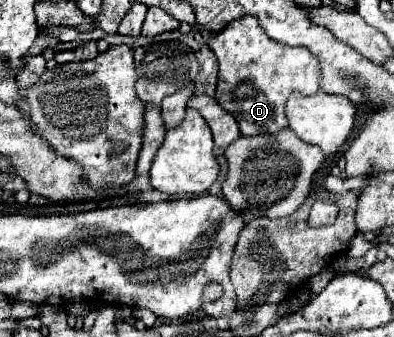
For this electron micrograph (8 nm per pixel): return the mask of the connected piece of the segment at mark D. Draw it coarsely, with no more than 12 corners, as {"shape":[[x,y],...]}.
{"shape":[[254,16],[208,42],[216,100],[244,136],[288,126],[290,92],[318,92],[306,48],[270,40]]}

